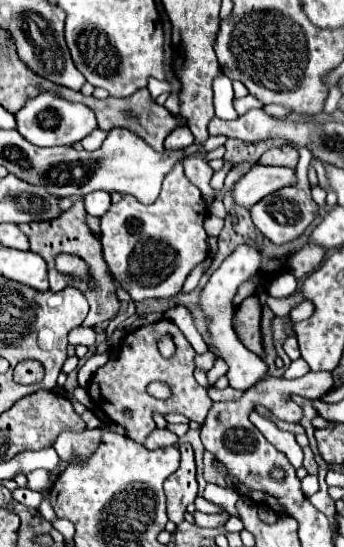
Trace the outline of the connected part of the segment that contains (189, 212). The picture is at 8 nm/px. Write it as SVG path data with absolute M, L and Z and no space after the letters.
M177 163L173 171L165 177L161 195L153 205L141 205L137 199L129 197L131 201L125 203L121 199L117 205L111 205L109 211L101 217L101 245L105 261L113 273L113 277L121 283L121 287L131 295L133 301L145 299L163 299L173 297L181 291L187 275L193 271L195 265L205 261L207 257L207 233L203 229L205 209L201 203L201 191L185 177L183 165Z

